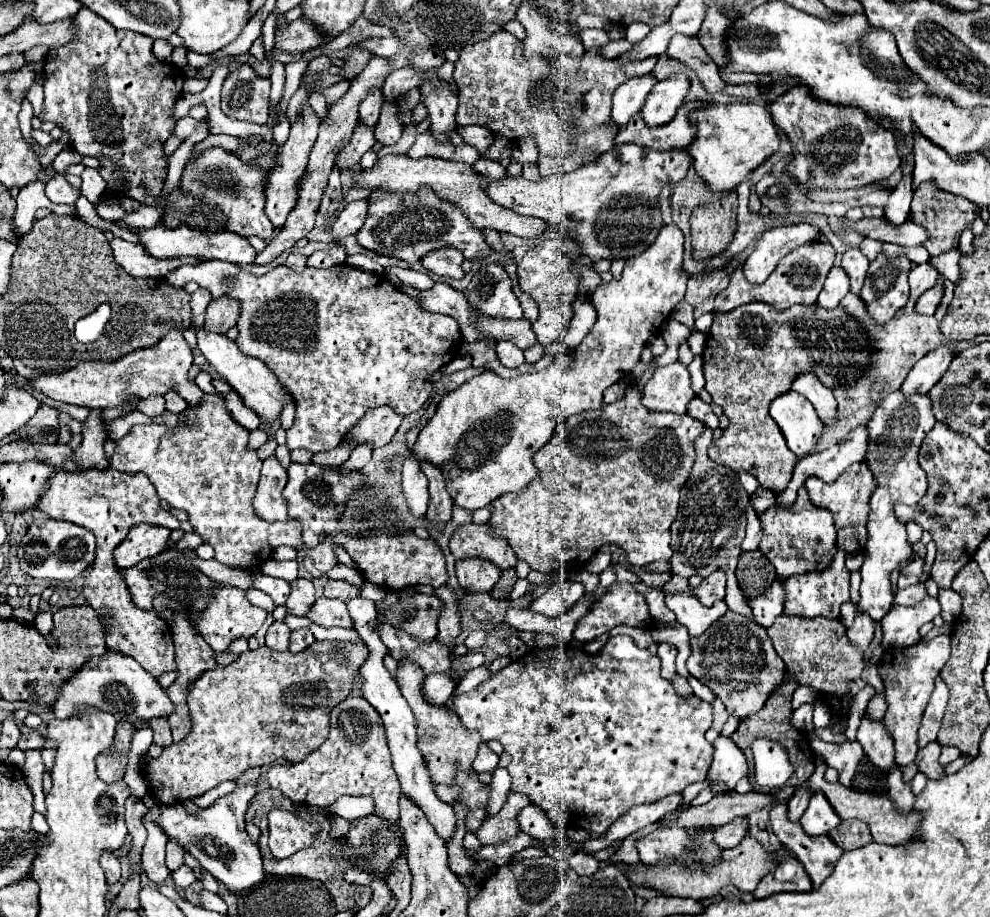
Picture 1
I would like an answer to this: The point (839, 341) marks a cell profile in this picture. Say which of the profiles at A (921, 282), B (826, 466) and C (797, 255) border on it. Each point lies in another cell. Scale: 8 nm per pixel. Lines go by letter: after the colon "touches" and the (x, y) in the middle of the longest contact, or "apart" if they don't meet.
A: apart
B: touches (789, 478)
C: touches (753, 302)

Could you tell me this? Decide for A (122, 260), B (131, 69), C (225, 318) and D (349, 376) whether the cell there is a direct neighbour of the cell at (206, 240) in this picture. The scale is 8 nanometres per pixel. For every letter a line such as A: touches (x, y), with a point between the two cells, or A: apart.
A: touches (167, 258)
B: touches (177, 226)
C: apart
D: touches (222, 260)

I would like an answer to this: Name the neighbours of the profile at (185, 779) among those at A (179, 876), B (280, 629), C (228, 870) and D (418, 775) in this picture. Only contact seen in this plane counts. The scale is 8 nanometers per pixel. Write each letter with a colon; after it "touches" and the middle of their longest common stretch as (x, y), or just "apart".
A: apart
B: touches (274, 649)
C: touches (169, 804)
D: touches (367, 658)

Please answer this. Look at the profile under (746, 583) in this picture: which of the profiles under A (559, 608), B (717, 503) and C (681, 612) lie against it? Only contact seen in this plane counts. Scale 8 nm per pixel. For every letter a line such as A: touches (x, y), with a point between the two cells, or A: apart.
A: apart
B: touches (736, 577)
C: apart

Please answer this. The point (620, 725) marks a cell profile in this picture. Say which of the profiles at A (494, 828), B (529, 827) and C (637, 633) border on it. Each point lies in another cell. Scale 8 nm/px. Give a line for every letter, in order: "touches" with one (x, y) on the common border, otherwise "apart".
A: touches (522, 793)
B: touches (545, 814)
C: touches (632, 639)

